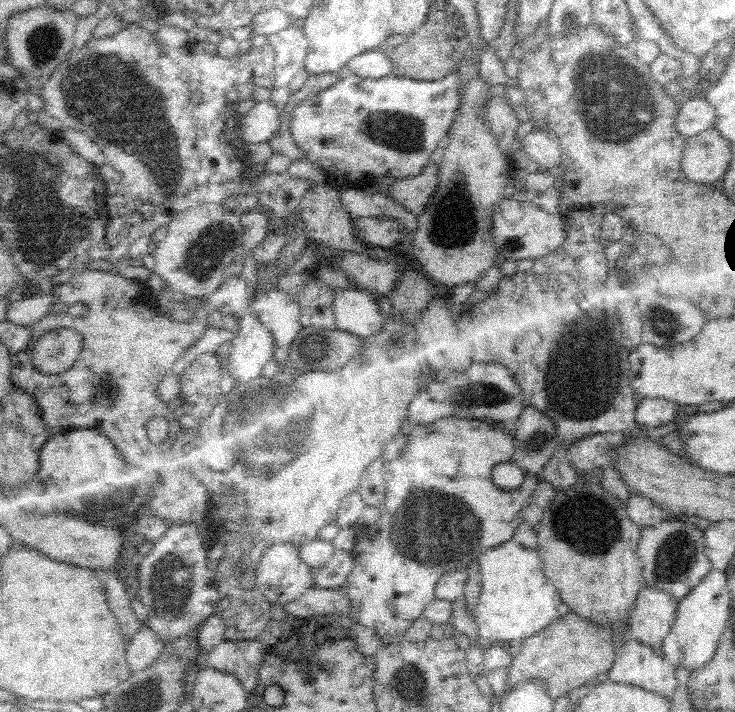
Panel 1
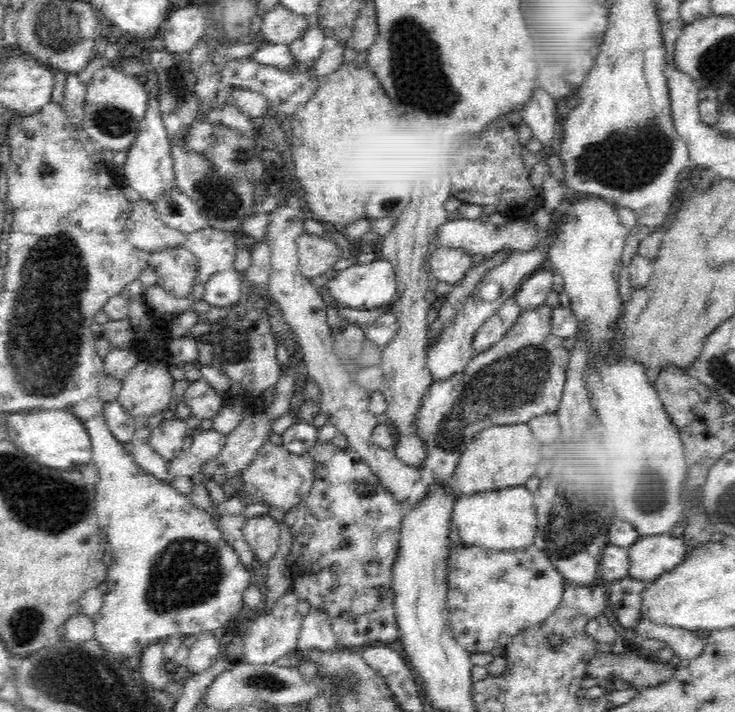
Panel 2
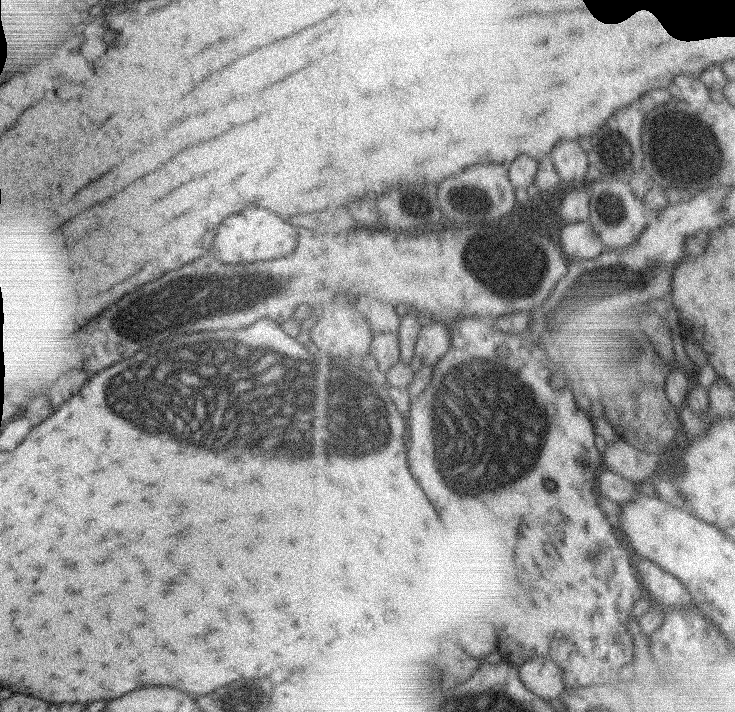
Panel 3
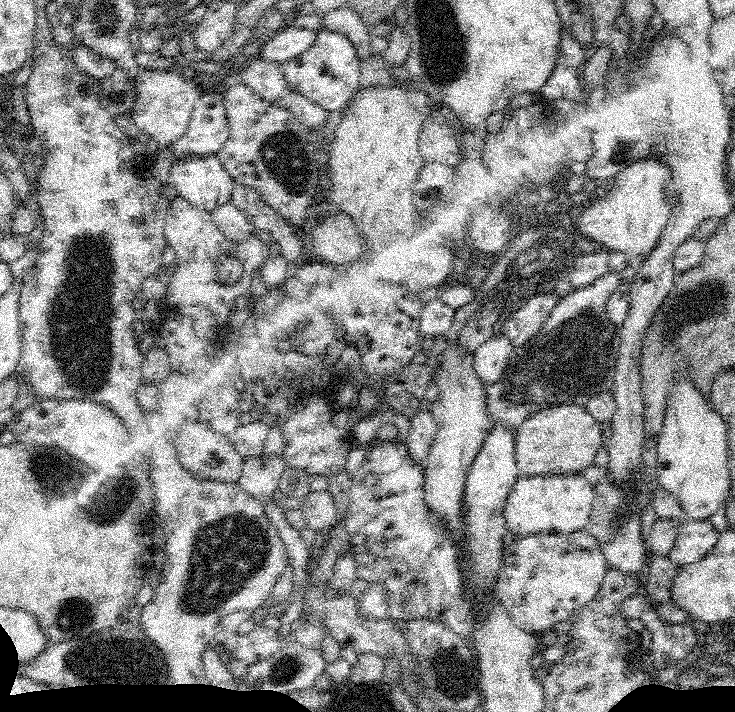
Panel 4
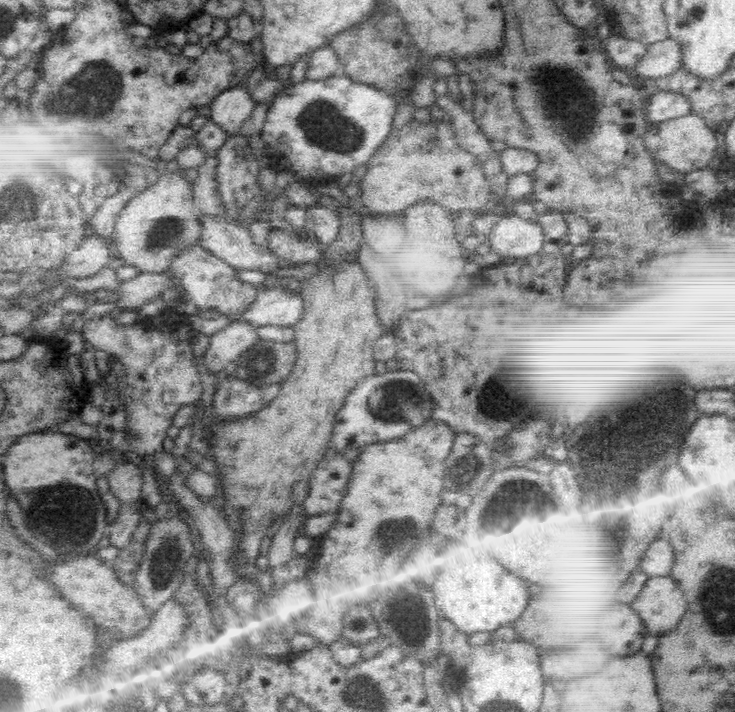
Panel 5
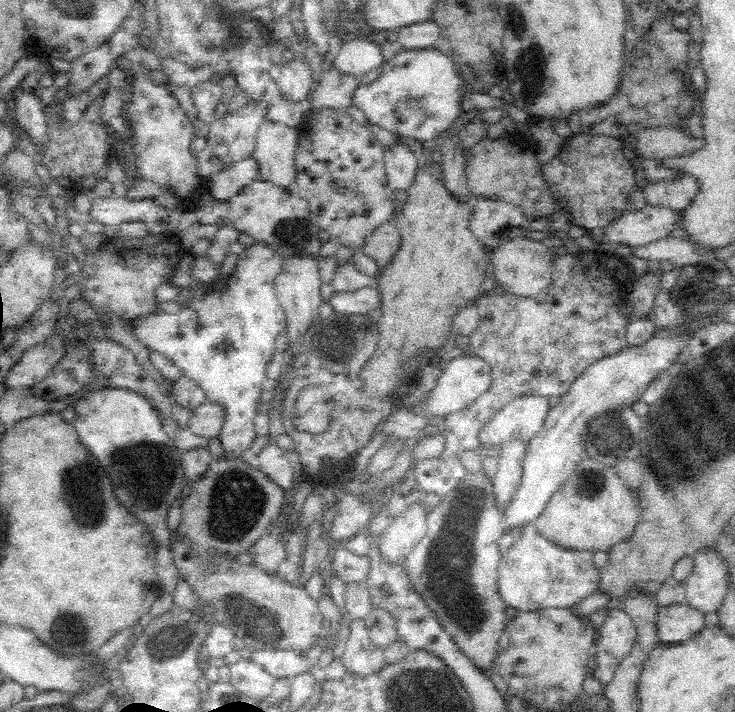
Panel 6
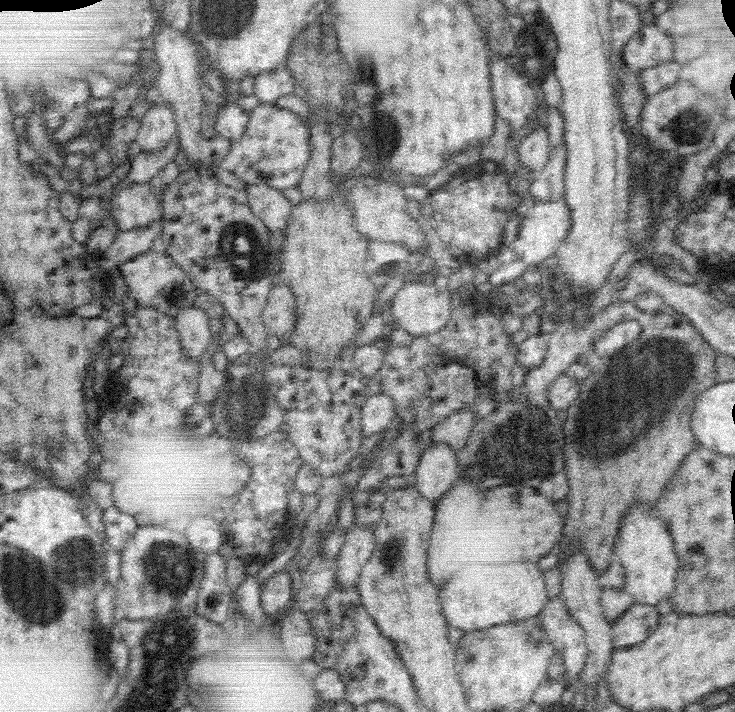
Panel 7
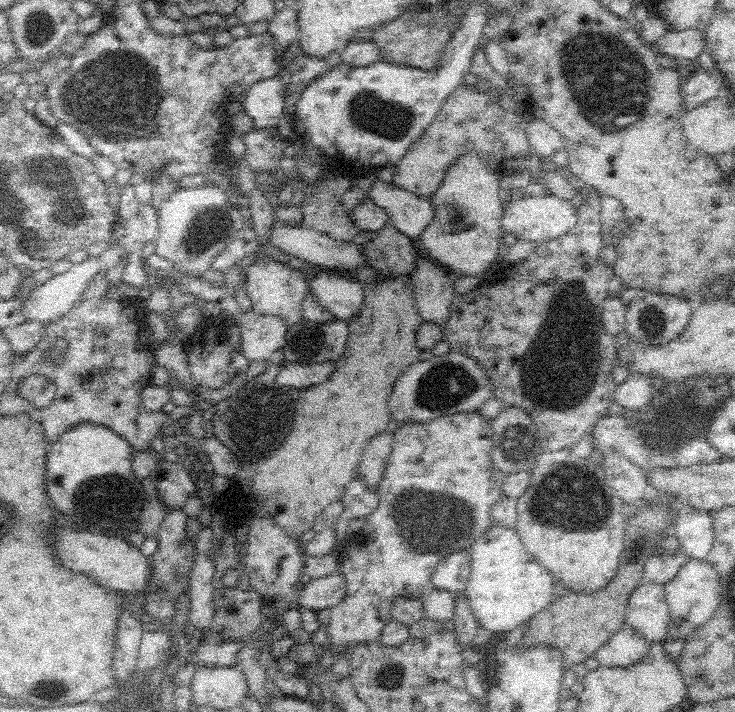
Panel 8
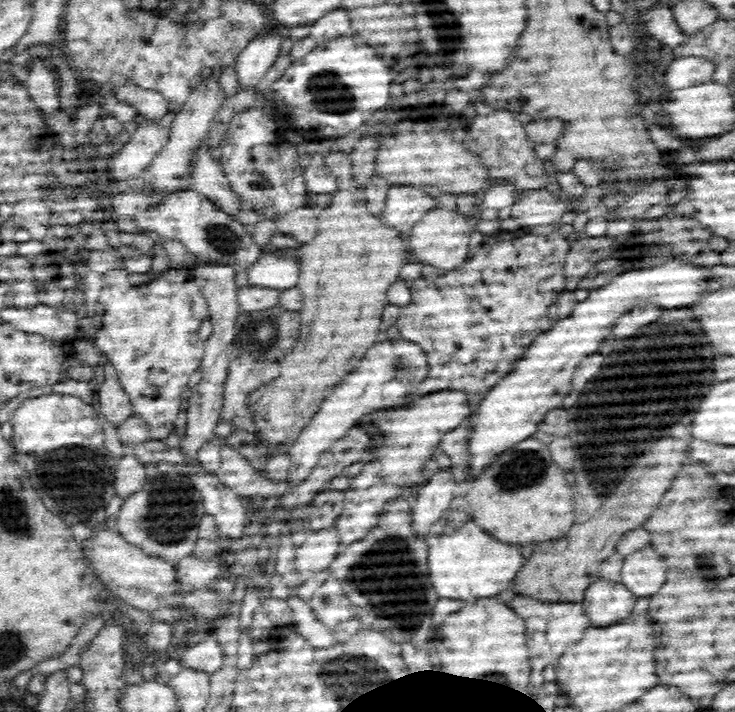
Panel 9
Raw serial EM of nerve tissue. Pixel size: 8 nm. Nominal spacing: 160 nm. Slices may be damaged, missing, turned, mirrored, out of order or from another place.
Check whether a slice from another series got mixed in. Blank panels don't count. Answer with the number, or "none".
3

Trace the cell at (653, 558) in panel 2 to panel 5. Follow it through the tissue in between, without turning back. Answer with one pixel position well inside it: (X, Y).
(620, 630)

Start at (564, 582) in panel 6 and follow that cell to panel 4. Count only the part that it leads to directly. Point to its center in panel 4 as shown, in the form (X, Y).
(542, 505)

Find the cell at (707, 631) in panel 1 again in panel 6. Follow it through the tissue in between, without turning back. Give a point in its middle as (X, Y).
(707, 587)

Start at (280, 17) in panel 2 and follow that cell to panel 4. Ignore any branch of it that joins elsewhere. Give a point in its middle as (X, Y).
(345, 21)

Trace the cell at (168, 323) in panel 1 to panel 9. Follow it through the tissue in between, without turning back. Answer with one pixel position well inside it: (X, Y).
(24, 362)

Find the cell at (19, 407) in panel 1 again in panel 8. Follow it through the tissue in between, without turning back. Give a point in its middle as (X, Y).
(44, 634)

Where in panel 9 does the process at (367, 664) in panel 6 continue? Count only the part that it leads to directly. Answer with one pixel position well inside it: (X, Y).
(307, 627)

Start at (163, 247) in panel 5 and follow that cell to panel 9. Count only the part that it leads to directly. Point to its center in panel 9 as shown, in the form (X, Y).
(170, 172)

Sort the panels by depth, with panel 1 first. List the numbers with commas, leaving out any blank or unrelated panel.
1, 8, 5, 9, 6, 7, 4, 2

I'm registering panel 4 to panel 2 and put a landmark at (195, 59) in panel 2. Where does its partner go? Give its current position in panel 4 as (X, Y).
(231, 49)

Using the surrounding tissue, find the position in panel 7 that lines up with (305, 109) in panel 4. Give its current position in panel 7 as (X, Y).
(253, 192)

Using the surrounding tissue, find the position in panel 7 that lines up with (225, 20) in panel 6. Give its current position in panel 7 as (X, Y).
(80, 106)

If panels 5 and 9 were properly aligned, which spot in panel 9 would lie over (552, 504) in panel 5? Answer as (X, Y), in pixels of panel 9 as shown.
(556, 470)

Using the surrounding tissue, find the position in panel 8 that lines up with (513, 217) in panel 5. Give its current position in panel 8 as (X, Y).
(555, 198)

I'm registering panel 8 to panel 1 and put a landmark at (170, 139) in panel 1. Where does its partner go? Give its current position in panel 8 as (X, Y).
(164, 135)

